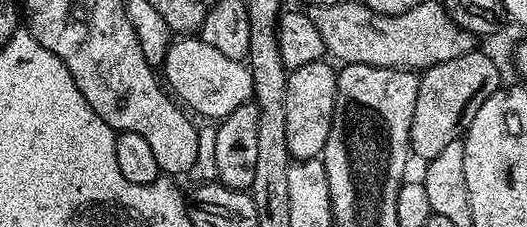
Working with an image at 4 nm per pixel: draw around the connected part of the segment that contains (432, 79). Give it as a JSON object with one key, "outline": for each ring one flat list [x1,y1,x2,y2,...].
{"outline":[[464,53,455,59,447,59,420,74,417,86,419,95,415,99,415,115,411,119,409,148,414,158,422,157,428,163,447,147,447,143,458,140,463,130,475,119,475,111,496,89,502,88,501,73,497,65,485,53]]}

